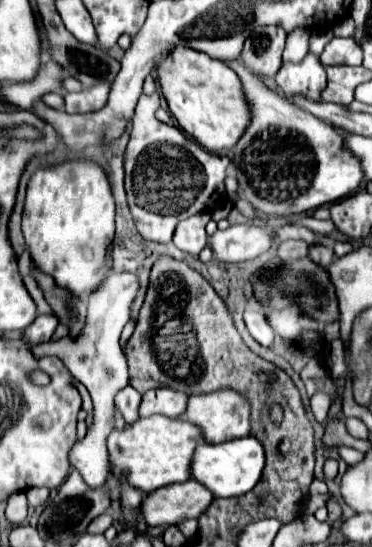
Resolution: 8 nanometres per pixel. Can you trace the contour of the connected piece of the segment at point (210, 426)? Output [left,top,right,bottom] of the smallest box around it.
[182,388,252,444]

